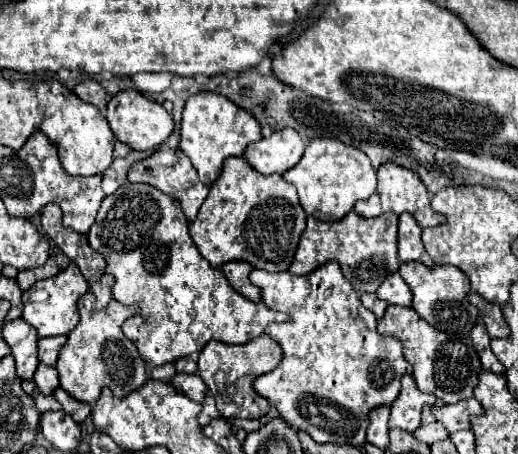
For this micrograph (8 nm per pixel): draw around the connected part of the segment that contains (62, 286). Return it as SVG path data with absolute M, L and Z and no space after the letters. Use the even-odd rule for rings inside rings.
M70 263L56 277L42 279L42 281L34 283L28 291L24 291L24 299L22 299L24 301L24 313L22 313L22 317L38 331L40 337L44 337L44 339L38 341L38 357L40 357L42 363L46 363L46 365L54 365L56 363L60 349L68 341L66 335L78 323L76 301L86 291L88 291L88 281L80 275L80 269L74 267L74 263ZM50 335L56 335L56 337L50 337Z

